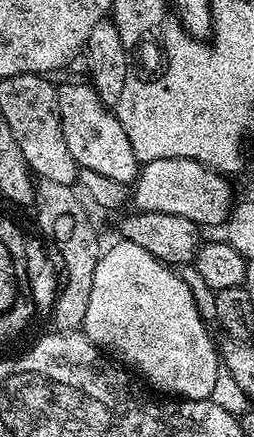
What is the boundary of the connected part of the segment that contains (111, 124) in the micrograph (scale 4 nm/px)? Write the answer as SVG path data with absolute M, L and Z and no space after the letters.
M70 81L67 85L59 84L57 91L64 143L68 143L68 151L72 151L72 159L76 159L78 166L108 175L108 179L116 179L116 183L127 186L137 181L140 162L124 127L118 122L117 112L99 99L89 83L81 85L78 81Z

